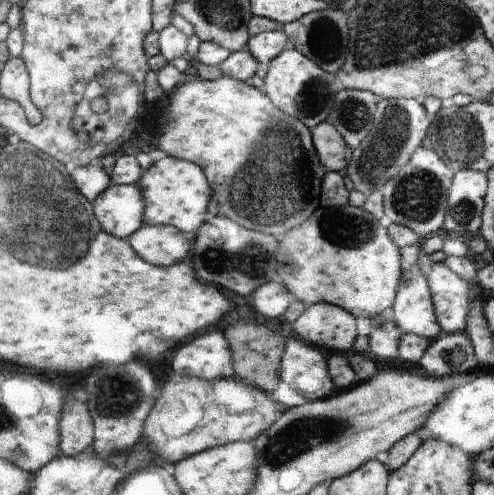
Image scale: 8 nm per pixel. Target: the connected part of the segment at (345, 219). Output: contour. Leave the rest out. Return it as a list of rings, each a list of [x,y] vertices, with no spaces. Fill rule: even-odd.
[[[349,203],[340,207],[321,207],[304,222],[304,226],[296,226],[296,230],[288,230],[284,240],[279,244],[279,282],[291,292],[293,298],[305,304],[330,303],[343,307],[356,318],[378,317],[395,302],[402,281],[400,270],[400,253],[394,246],[386,228],[372,214]]]

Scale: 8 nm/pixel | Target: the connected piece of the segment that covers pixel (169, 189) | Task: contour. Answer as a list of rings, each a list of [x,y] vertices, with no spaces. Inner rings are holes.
[[[169,155],[154,163],[139,183],[148,203],[146,225],[175,226],[193,237],[207,222],[206,212],[209,212],[215,190],[203,166]]]

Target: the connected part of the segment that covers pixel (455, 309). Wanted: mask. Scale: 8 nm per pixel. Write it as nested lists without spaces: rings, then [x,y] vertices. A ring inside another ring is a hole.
[[[420,249],[417,264],[423,267],[435,300],[435,315],[444,333],[464,332],[471,302],[476,291],[474,282],[468,282],[445,261],[432,262],[429,254]]]

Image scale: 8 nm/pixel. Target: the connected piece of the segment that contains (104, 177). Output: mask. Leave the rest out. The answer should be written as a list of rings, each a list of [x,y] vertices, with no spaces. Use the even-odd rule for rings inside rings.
[[[99,162],[75,169],[73,172],[77,187],[95,203],[101,194],[112,187],[113,180],[108,168]]]

